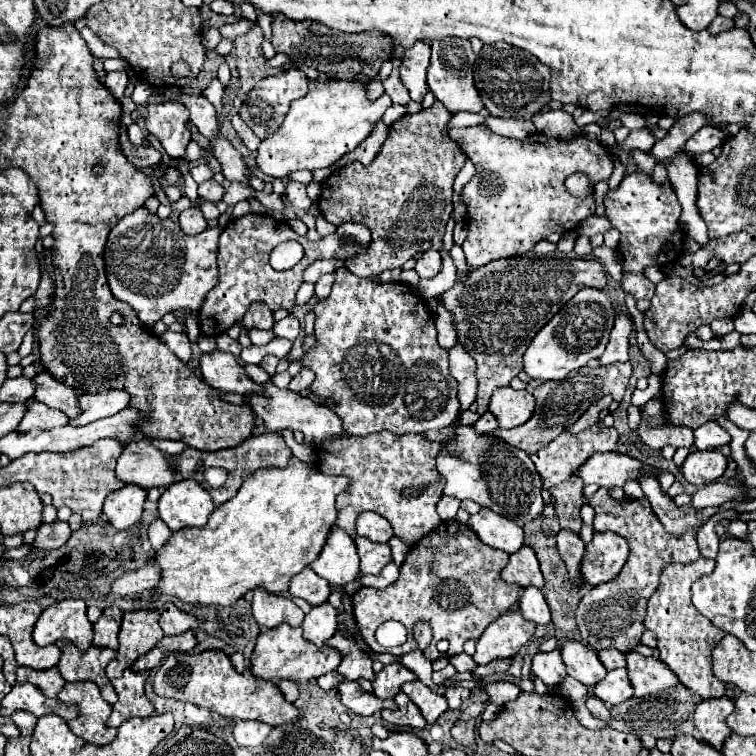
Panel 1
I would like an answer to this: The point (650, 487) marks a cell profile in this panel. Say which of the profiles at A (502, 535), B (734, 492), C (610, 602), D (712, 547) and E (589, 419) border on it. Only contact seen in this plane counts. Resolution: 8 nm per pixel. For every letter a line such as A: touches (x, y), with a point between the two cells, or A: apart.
A: apart
B: touches (712, 506)
C: touches (662, 523)
D: touches (713, 515)
E: apart

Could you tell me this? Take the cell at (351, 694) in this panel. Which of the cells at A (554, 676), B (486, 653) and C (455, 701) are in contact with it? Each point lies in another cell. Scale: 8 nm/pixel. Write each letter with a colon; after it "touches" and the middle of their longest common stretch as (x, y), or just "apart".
A: apart
B: apart
C: apart

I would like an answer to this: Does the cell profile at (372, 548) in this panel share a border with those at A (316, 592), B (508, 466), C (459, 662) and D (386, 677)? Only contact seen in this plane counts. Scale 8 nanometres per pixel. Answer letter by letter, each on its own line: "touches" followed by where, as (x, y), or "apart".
A: apart
B: apart
C: apart
D: apart

